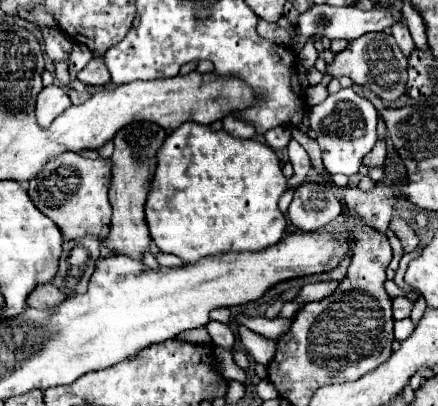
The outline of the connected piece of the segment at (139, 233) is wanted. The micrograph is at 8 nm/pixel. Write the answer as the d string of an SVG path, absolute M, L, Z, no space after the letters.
M132 122L124 126L114 136L112 154L112 184L110 184L110 204L114 208L110 234L102 244L106 244L116 254L126 254L134 260L142 260L142 254L150 246L150 234L144 218L144 204L150 192L150 180L156 170L156 152L164 144L166 130L154 122Z

